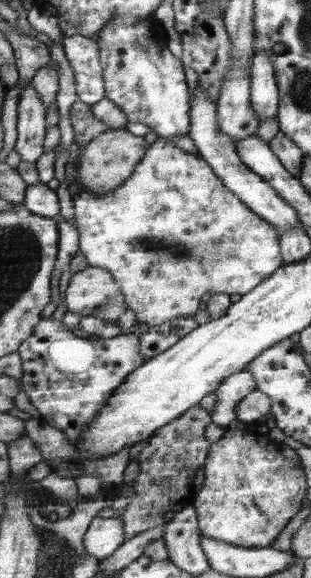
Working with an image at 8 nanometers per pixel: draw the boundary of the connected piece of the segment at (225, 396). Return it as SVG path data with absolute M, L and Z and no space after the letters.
M246 368L235 375L227 376L213 392L215 409L211 411L210 421L223 430L236 424L235 404L253 390L256 390L255 380Z

